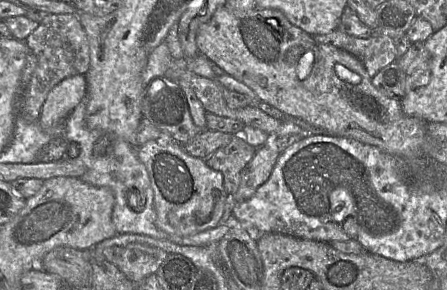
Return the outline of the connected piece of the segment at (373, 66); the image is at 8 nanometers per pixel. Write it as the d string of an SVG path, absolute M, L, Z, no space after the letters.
M337 28L328 34L312 36L320 43L331 44L357 57L370 77L398 58L393 39L385 34L373 33L369 38L358 38Z

